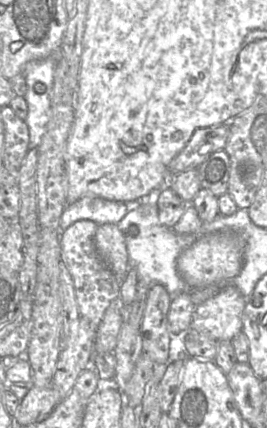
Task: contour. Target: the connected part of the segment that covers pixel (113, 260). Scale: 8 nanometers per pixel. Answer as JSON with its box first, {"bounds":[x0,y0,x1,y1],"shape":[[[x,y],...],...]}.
{"bounds":[95,224,129,281],"shape":[[[116,224],[98,225],[95,234],[97,251],[115,276],[123,281],[129,270],[128,251],[124,233]]]}

